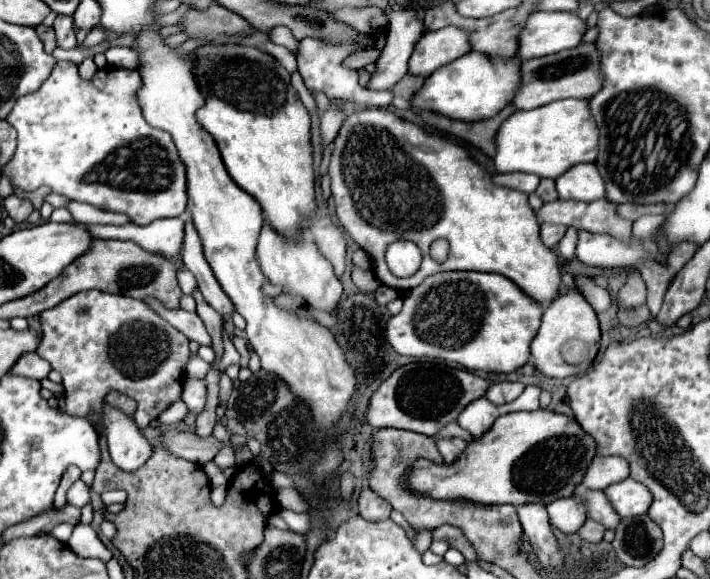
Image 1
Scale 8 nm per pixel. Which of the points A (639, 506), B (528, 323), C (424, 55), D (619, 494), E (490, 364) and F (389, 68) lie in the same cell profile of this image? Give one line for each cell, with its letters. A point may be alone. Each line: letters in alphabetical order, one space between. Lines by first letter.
A D
B E
C
F

